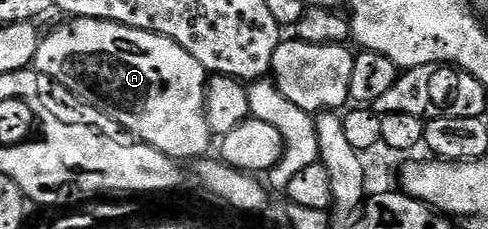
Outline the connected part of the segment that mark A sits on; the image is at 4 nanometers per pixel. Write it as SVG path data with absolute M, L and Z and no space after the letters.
M80 17L65 23L67 25L52 30L47 37L45 34L38 42L33 68L43 78L51 77L72 96L87 101L92 108L107 113L116 124L123 125L134 136L131 138L137 139L141 144L156 147L164 155L175 159L202 159L209 154L206 152L210 149L212 134L206 118L208 74L203 65L196 63L196 59L192 59L192 55L184 51L184 47L158 33L140 31L111 21Z

